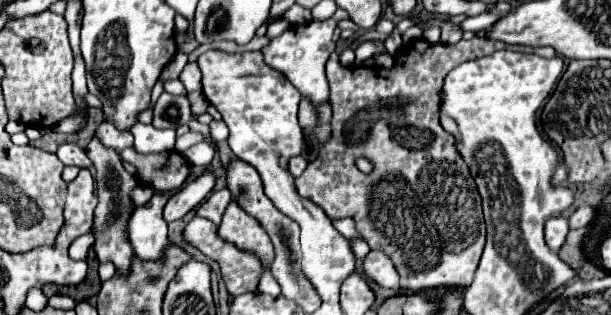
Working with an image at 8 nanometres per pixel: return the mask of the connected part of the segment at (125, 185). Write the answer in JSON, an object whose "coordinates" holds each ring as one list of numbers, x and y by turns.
{"coordinates":[[93,137,93,141,89,143,87,157,95,163,95,181,97,181,97,193,99,193,99,205,95,209,95,223,93,223,93,231,95,231,93,249,101,263,113,261,121,273,129,273,133,249,127,239,129,237,127,235,127,219,129,219,129,211,131,211,129,193,137,185,135,177,123,169,121,157,115,151,109,151,107,147,101,147,101,143,97,143,97,137]]}

